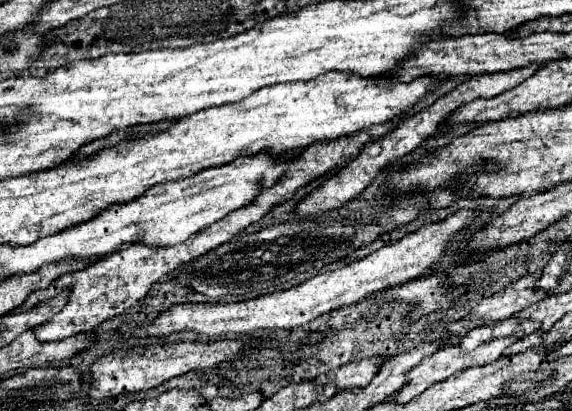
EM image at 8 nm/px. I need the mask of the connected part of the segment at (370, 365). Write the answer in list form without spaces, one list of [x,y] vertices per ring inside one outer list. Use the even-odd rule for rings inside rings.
[[[367,358],[361,362],[349,362],[345,366],[333,368],[331,372],[321,376],[321,382],[333,382],[341,390],[347,390],[351,386],[367,386],[373,380],[373,374],[379,370],[379,358]]]

